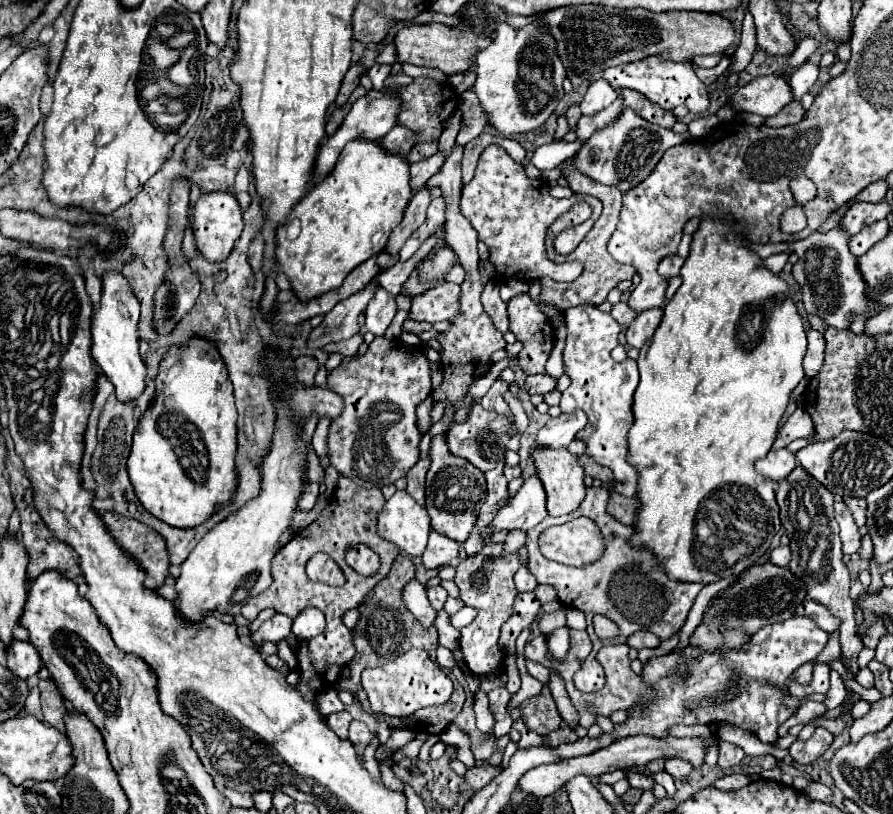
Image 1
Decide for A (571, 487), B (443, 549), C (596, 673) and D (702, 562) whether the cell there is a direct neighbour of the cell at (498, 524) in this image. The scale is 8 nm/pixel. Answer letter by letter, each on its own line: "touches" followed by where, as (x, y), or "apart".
A: touches (544, 491)
B: apart
C: touches (536, 524)
D: apart

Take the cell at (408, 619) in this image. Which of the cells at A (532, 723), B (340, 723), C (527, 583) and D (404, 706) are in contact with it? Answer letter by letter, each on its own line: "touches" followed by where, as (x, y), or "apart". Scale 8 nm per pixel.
A: apart
B: apart
C: apart
D: touches (395, 657)

